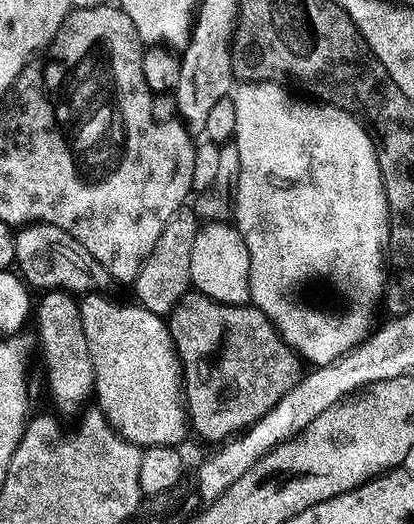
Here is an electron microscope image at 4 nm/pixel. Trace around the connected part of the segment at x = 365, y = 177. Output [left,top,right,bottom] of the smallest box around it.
[232,82,390,367]

